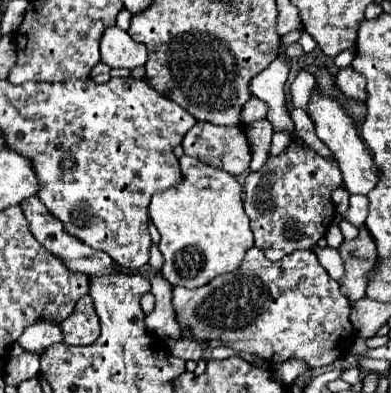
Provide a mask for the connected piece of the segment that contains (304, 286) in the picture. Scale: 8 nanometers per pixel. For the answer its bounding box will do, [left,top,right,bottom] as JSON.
[173,246,355,368]

